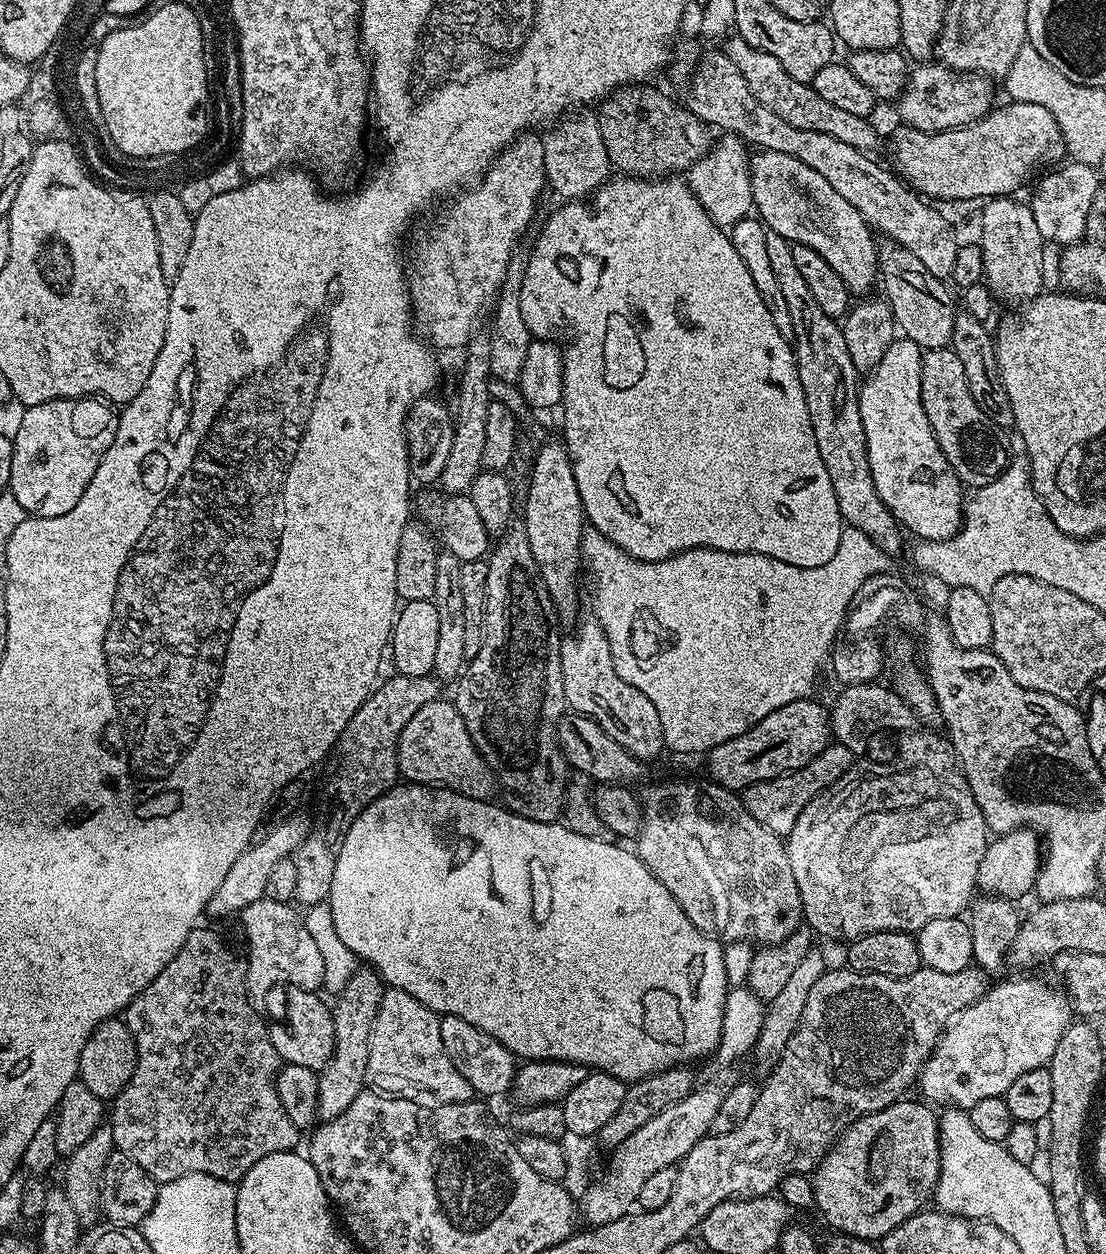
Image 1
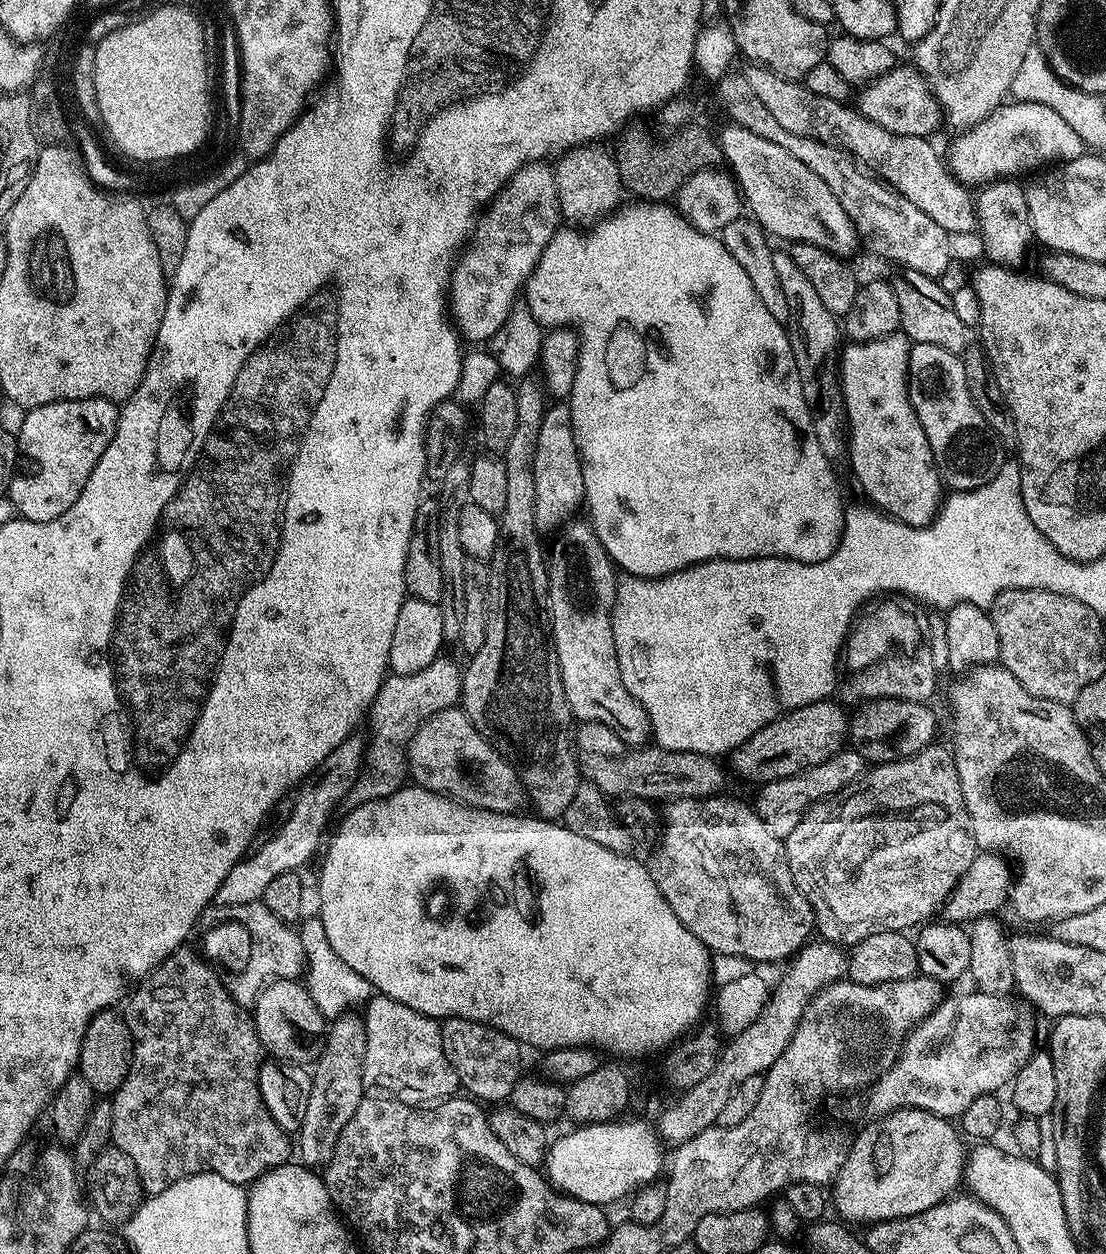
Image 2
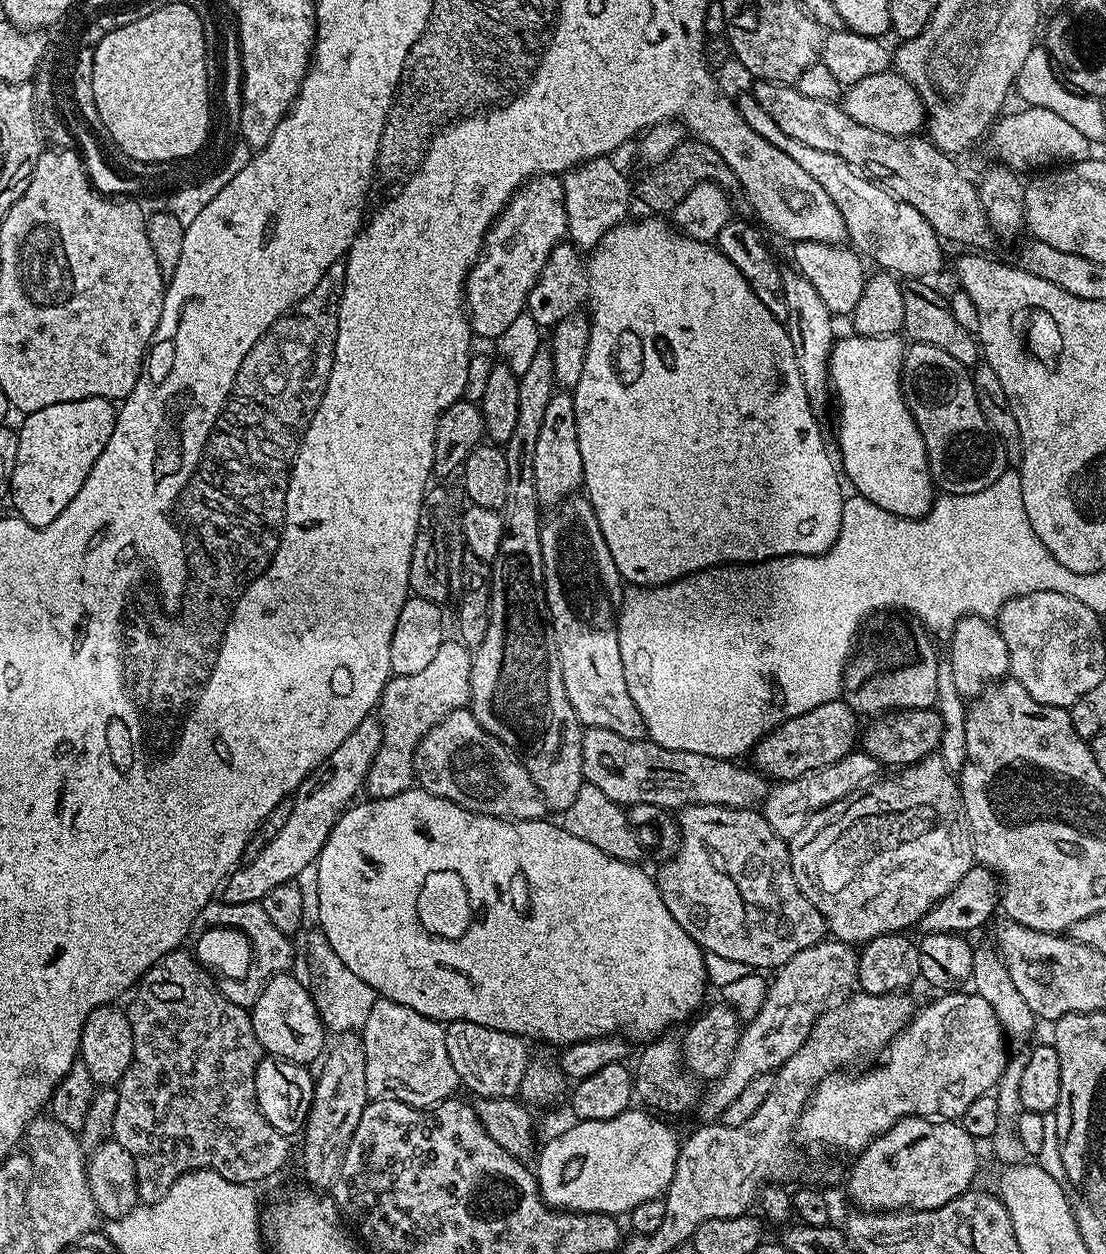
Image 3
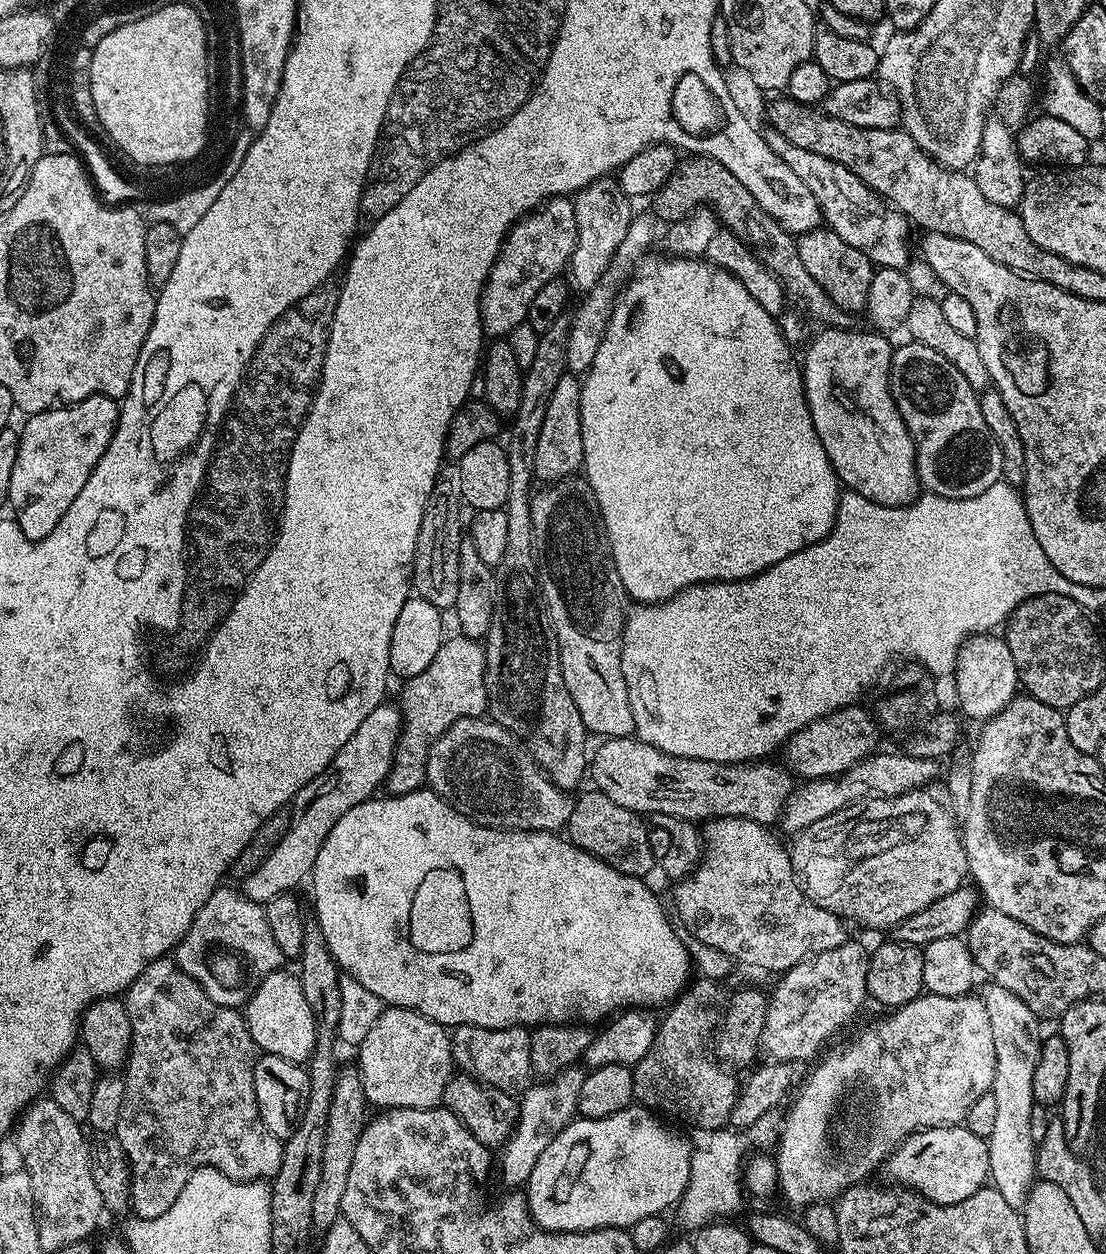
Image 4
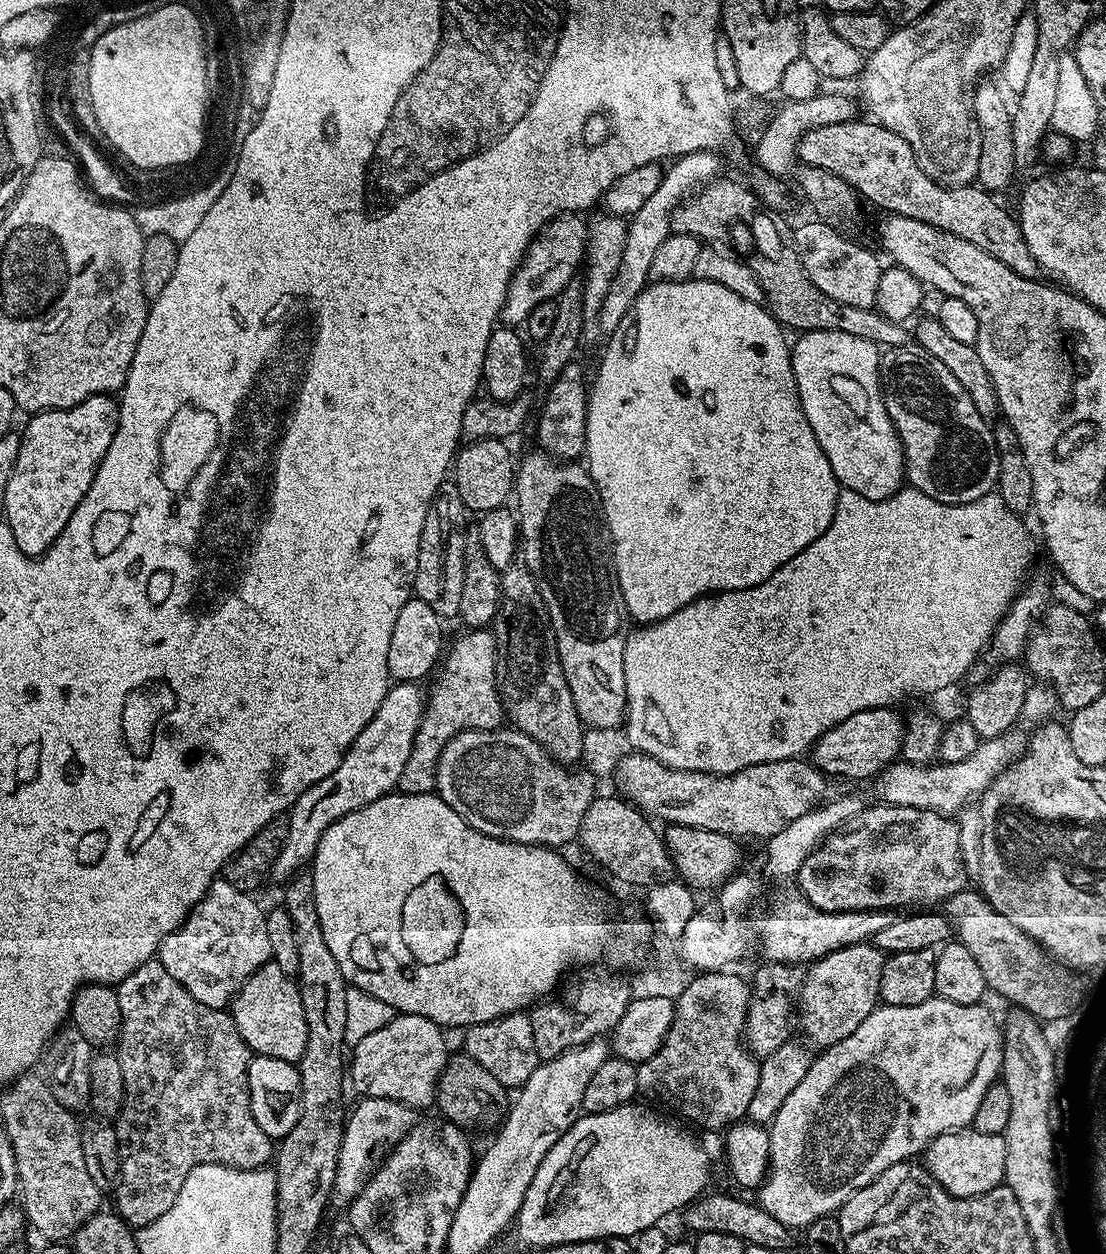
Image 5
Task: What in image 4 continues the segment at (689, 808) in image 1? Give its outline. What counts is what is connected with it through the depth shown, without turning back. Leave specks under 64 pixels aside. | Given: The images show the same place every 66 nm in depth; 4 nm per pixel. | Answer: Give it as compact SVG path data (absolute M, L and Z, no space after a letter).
M721 816L719 820L707 821L703 828L708 839L704 861L697 866L696 873L694 868L691 874L685 875L681 879L685 880L676 888L676 912L695 939L720 951L737 965L749 964L752 968L775 974L787 972L809 956L849 943L845 921L819 908L809 896L804 895L792 871L789 849L780 845L771 827L746 818Z

